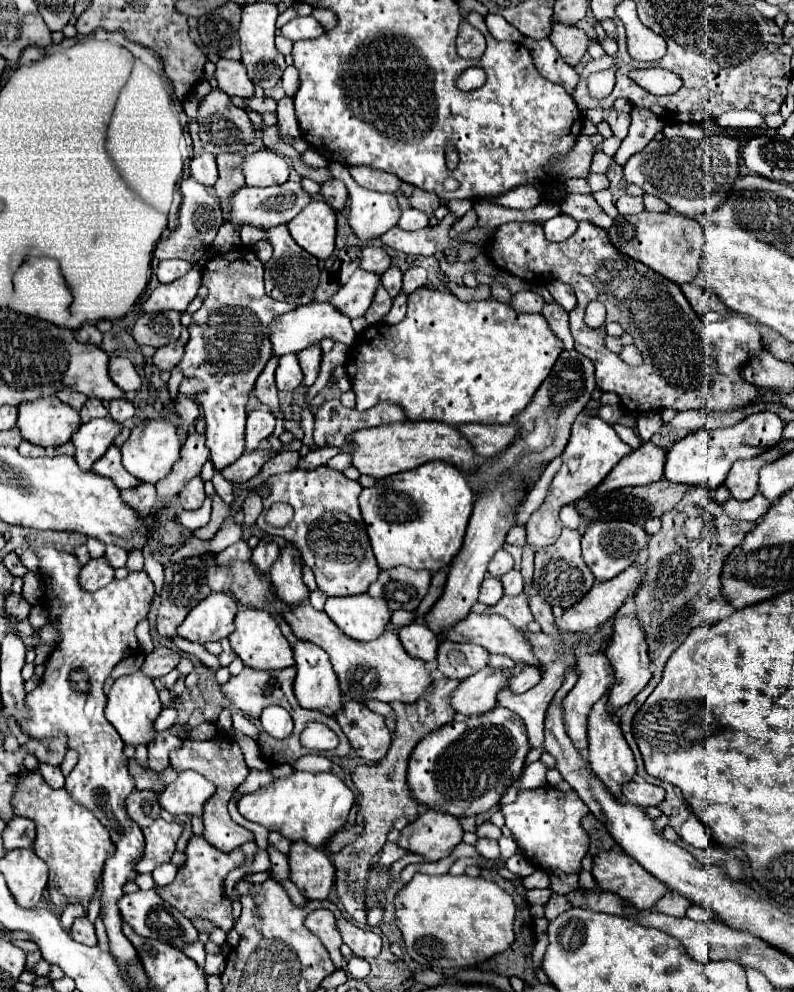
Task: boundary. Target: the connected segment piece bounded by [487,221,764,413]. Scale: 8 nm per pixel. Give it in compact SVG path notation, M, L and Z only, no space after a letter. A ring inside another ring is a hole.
M582 221L570 239L552 243L544 237L540 223L504 223L491 240L487 255L498 269L526 281L532 273L546 275L574 289L578 299L576 307L570 311L570 331L576 341L574 349L594 363L600 389L618 393L622 401L632 401L632 407L624 407L626 411L646 413L660 411L660 407L672 407L676 411L700 407L708 411L726 411L750 405L756 399L756 389L752 395L752 387L738 379L738 369L748 363L750 353L764 349L758 327L750 323L750 319L736 315L736 319L720 325L718 347L704 341L704 321L686 301L680 287L648 269L644 263L620 255L620 251L612 247L606 229ZM590 301L604 303L608 309L606 323L616 321L634 337L636 347L644 355L642 365L630 367L604 347L606 323L598 329L590 329L584 323L584 309Z

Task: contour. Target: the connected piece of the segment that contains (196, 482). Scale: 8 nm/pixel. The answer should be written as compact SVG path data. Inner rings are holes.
M200 477L188 481L186 487L180 491L178 499L184 509L198 509L204 503L204 481Z

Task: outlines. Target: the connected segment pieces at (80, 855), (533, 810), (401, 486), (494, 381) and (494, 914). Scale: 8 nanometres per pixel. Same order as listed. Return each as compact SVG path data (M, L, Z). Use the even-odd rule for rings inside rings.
M38 769L18 775L18 783L14 787L12 797L12 811L14 815L28 817L36 823L34 851L50 865L50 901L54 905L80 903L84 909L88 909L104 861L114 851L108 839L108 831L102 827L102 823L92 815L92 811L78 805L66 789L52 789L42 779Z
M538 787L522 791L518 799L510 805L500 807L506 817L506 827L514 833L524 855L542 869L560 867L566 873L578 873L580 861L584 859L590 837L582 829L580 819L588 815L586 803L576 795L576 791L558 791L554 787Z
M428 461L416 469L384 477L360 493L362 519L380 569L406 565L436 573L450 565L462 547L472 507L474 491L466 475L446 461Z
M422 287L416 293L408 295L408 313L400 323L396 323L396 325L376 323L376 325L368 325L362 333L358 333L356 341L350 345L350 353L348 353L344 367L346 367L348 379L352 383L352 391L356 393L358 411L366 411L380 401L392 401L392 403L398 403L406 411L408 419L412 419L412 421L440 421L440 423L448 423L454 427L464 425L464 423L514 423L516 415L520 415L520 411L524 411L524 407L528 407L528 403L532 401L532 395L536 393L540 383L548 377L548 373L554 367L556 359L560 357L562 349L564 349L562 341L552 333L552 329L542 313L518 313L510 305L500 303L496 299L466 303L448 291Z
M416 873L408 885L404 885L396 897L396 925L402 933L404 947L408 955L428 967L470 967L490 959L496 953L506 951L514 941L514 913L516 905L512 897L500 889L494 881L486 881L482 877L468 877L468 875L424 875Z

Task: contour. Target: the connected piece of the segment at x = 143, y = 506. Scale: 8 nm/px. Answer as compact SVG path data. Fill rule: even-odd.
M140 483L138 487L120 491L122 499L134 507L142 517L148 515L156 507L156 487L152 483Z

